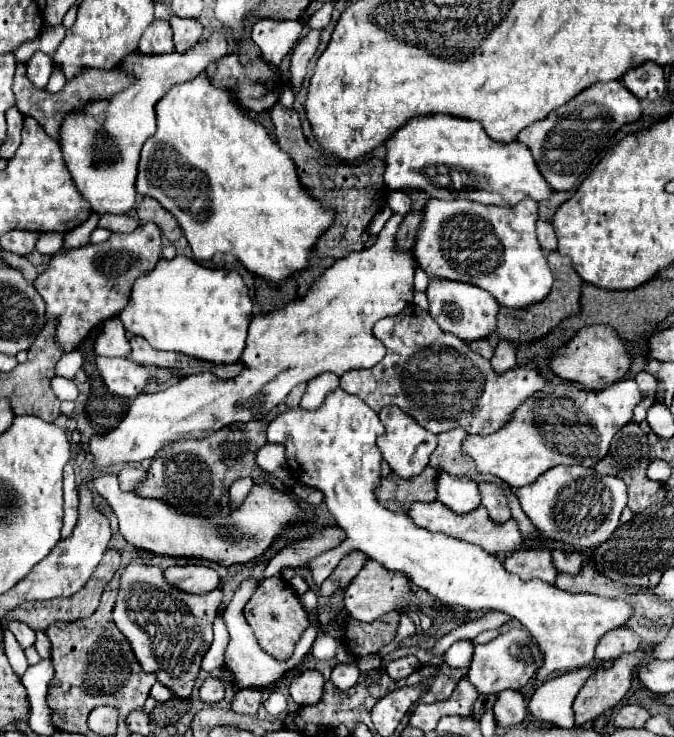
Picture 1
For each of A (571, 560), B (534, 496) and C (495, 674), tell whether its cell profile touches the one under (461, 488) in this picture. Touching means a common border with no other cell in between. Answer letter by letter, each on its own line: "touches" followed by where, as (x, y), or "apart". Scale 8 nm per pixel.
A: apart
B: apart
C: apart

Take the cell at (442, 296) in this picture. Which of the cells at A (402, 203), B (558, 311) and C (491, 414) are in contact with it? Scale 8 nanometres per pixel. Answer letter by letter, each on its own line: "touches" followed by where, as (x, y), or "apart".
A: apart
B: touches (492, 332)
C: touches (444, 330)

